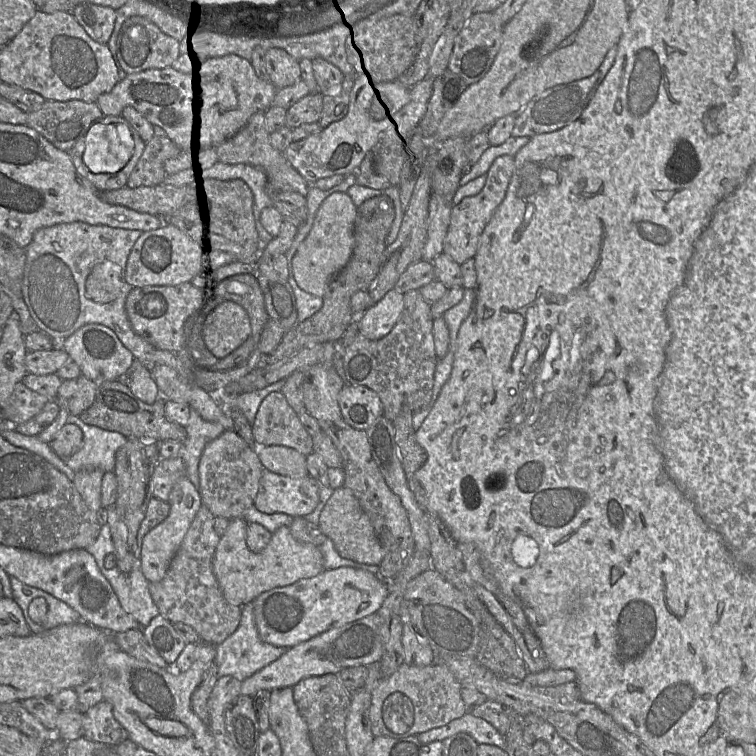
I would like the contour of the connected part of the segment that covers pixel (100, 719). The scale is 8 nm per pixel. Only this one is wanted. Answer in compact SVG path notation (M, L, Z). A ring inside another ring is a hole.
M102 700L83 714L83 737L115 747L128 738L127 731L114 718L111 703Z

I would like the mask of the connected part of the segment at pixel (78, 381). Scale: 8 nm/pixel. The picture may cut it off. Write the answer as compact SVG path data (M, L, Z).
M82 374L72 380L62 381L56 401L71 416L80 416L94 402L98 383Z

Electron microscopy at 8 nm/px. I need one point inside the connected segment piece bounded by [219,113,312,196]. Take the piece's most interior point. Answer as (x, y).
(252, 145)

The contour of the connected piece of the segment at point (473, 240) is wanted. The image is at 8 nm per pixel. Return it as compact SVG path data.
M499 156L494 160L485 175L486 182L483 189L477 195L466 197L458 204L452 206L448 231L443 243L443 252L459 265L469 259L474 259L480 242L480 236L496 209L502 203L513 172L513 156Z

